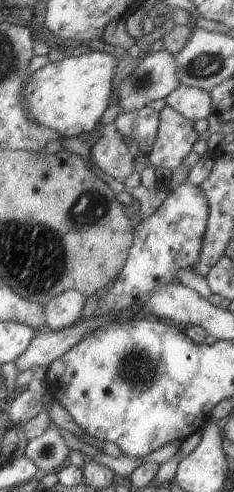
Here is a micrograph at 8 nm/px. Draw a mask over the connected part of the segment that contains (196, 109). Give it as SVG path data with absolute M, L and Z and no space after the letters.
M179 85L165 97L166 105L192 122L206 119L211 110L211 99L205 91Z

